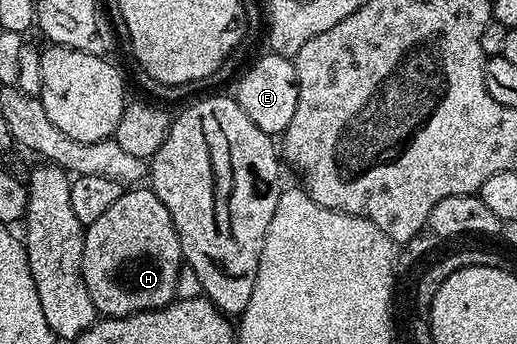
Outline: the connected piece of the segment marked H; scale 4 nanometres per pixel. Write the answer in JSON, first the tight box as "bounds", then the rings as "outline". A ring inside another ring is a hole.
{"bounds":[82,186,184,317],"outline":[[[134,186],[123,191],[122,196],[85,229],[82,277],[84,286],[88,286],[95,313],[103,317],[131,316],[173,304],[179,295],[178,275],[181,272],[184,272],[184,261],[176,226],[172,226],[172,218],[164,202],[160,202],[149,187]]]}

